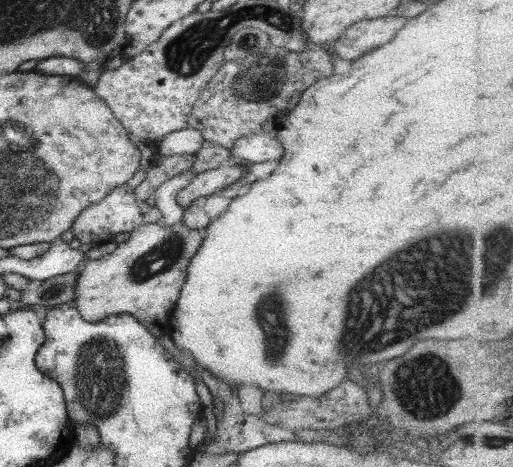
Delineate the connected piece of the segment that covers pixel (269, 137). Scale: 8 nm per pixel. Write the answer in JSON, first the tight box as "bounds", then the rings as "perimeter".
{"bounds":[229,133,283,164],"perimeter":[[[251,133],[233,142],[229,150],[231,156],[237,156],[242,164],[279,160],[283,154],[283,147],[271,133]]]}

